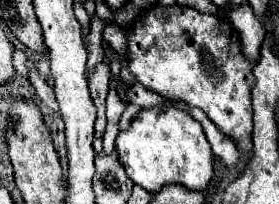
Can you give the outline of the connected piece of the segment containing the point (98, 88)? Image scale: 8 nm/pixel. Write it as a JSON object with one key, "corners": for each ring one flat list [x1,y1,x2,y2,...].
{"corners":[[98,64,94,74,90,76,90,96,92,96,92,102,94,106,98,108,96,112,96,136,102,138,104,130,106,130,106,96,108,96,108,82,110,82,110,68,106,64]]}

